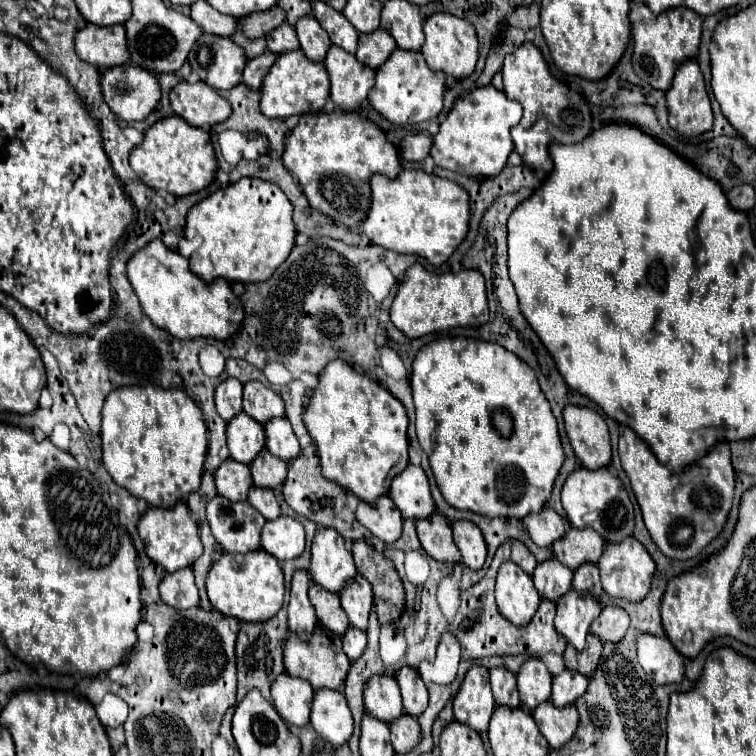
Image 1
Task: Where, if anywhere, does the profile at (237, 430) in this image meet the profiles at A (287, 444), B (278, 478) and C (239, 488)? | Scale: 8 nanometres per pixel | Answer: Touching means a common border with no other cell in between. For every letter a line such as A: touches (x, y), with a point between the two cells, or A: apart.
A: touches (264, 436)
B: touches (256, 455)
C: touches (239, 461)

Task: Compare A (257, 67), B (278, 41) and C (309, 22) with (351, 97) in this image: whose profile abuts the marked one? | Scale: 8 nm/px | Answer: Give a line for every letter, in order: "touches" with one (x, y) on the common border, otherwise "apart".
A: apart
B: apart
C: touches (326, 53)

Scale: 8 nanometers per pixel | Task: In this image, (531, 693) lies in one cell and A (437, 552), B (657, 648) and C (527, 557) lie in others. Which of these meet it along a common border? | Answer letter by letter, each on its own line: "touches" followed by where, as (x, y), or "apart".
A: apart
B: apart
C: apart

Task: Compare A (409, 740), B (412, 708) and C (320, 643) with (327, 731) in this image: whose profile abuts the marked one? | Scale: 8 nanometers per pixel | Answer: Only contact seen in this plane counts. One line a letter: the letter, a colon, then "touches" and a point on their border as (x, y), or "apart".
A: apart
B: apart
C: touches (328, 688)

